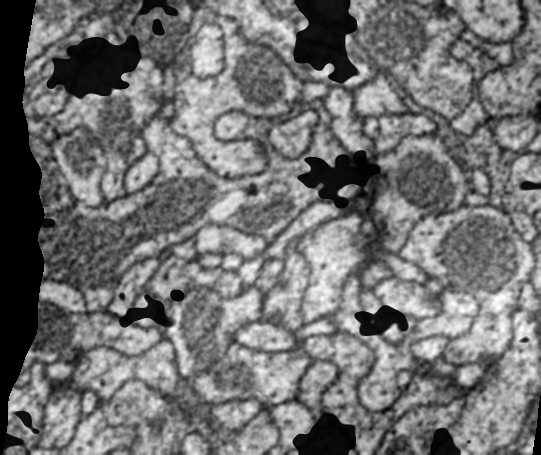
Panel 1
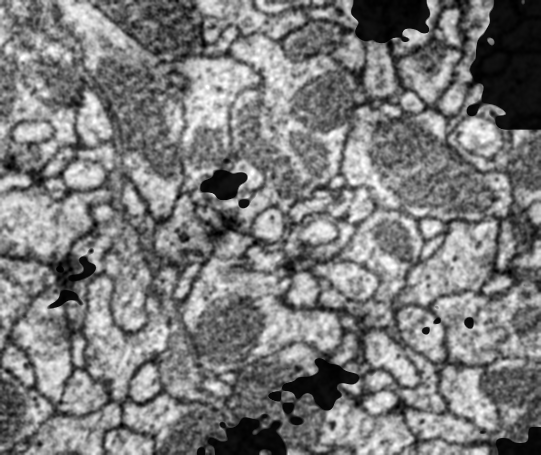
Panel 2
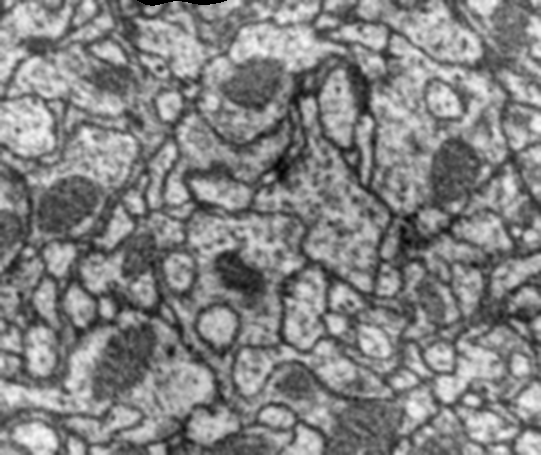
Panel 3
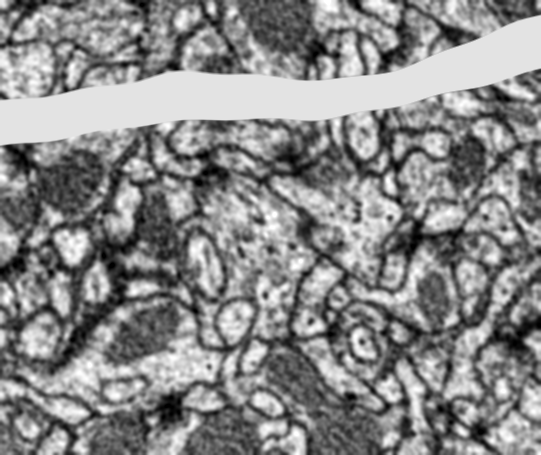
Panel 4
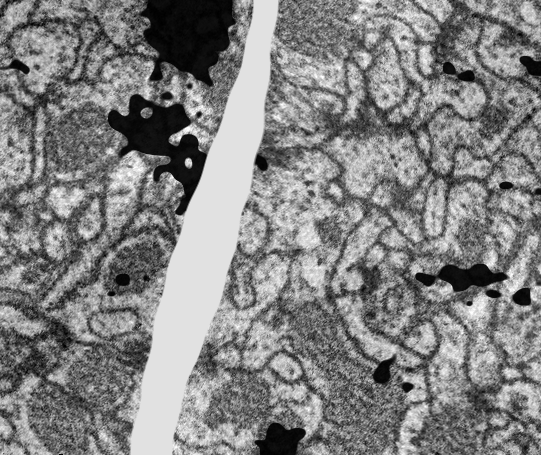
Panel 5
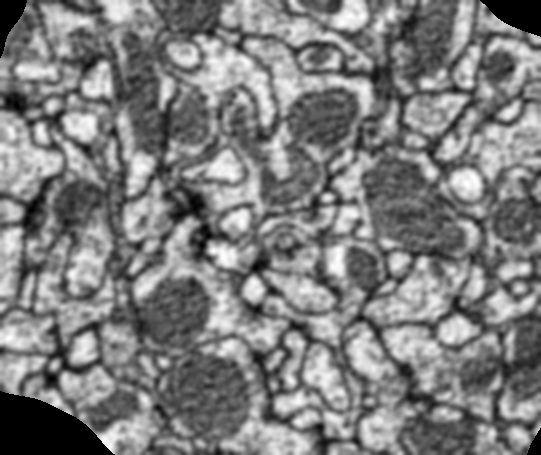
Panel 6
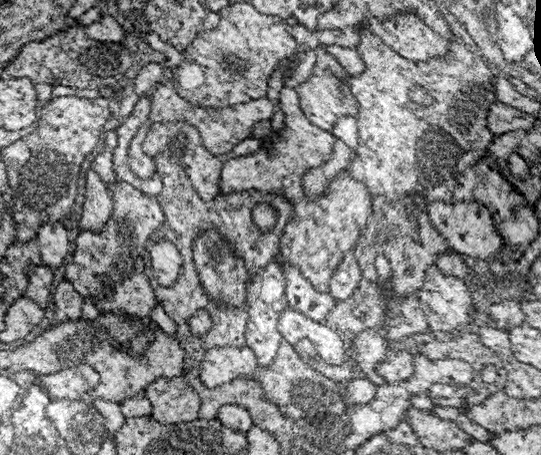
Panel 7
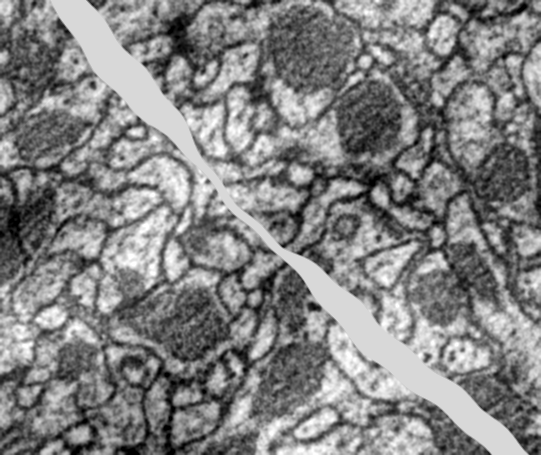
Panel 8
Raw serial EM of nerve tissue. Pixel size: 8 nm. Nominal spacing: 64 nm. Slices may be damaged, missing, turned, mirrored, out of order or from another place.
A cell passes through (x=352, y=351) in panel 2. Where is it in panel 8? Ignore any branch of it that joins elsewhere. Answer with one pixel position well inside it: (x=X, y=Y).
(x=263, y=119)

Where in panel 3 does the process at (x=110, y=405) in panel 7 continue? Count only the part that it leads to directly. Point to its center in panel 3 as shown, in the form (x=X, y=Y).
(x=157, y=452)

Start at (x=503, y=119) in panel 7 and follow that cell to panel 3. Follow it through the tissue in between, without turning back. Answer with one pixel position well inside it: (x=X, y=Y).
(x=522, y=126)

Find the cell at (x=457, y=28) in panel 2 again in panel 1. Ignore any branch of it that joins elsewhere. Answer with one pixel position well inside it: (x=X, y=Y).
(x=68, y=299)

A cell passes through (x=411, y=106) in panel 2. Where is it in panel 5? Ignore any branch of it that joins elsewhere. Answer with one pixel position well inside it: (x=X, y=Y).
(x=420, y=338)

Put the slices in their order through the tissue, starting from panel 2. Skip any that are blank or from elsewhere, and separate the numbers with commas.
2, 6, 8, 1, 5, 4, 3, 7

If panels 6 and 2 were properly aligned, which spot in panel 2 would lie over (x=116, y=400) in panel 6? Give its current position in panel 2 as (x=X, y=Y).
(x=187, y=428)

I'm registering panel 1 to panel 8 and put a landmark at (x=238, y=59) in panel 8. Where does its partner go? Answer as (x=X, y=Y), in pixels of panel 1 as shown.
(x=459, y=316)

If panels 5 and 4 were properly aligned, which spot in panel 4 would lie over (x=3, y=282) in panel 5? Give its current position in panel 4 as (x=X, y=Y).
(x=13, y=350)

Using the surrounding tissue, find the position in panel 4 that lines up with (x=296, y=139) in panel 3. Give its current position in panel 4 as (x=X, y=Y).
(x=321, y=134)

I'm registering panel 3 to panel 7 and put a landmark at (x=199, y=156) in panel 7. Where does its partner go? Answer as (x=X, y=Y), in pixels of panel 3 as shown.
(x=231, y=188)

